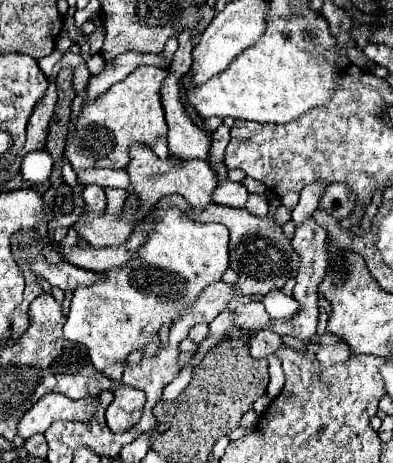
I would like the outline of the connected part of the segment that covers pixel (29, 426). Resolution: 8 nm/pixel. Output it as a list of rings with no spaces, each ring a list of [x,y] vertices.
[[[47,393],[41,397],[41,401],[31,407],[21,423],[19,423],[19,435],[23,439],[29,439],[37,433],[45,433],[45,429],[63,419],[63,421],[91,421],[95,417],[99,405],[99,397],[85,397],[79,401],[73,401],[61,393]]]

